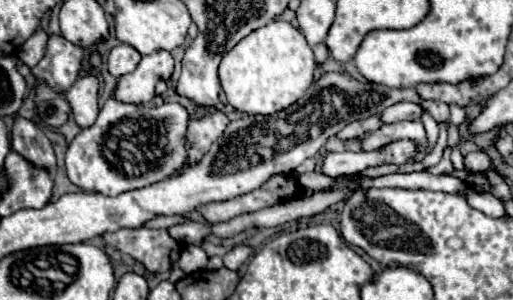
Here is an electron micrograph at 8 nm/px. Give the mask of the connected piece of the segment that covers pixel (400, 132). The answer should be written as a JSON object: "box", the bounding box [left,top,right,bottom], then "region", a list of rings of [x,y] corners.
{"box":[362,120,426,150],"region":[[[420,120],[416,122],[394,122],[394,124],[384,124],[376,132],[368,134],[362,138],[362,150],[376,150],[382,148],[384,144],[400,138],[412,138],[412,140],[426,140],[426,132]]]}

